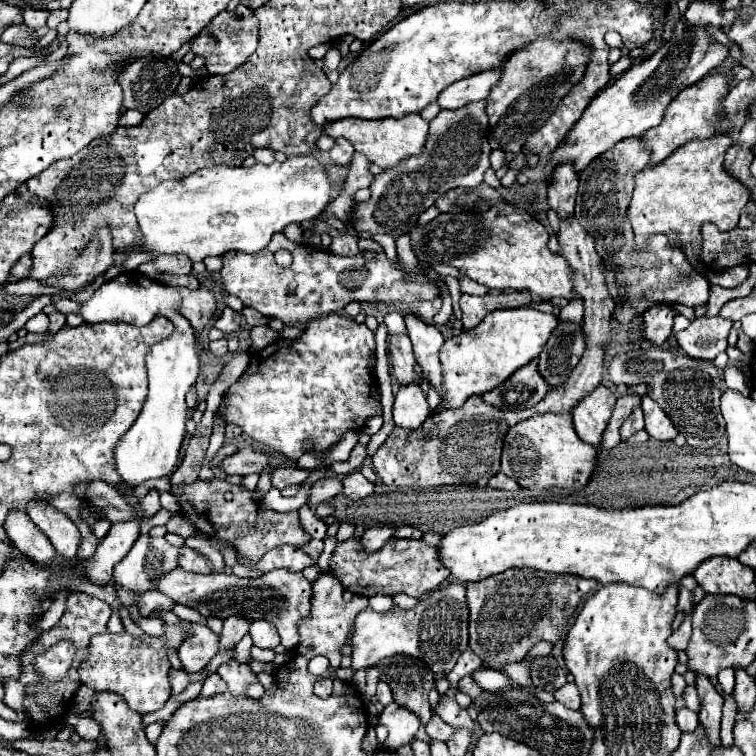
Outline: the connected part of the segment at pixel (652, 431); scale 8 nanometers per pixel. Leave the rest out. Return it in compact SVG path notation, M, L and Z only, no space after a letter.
M644 395L642 397L642 413L644 413L644 421L646 421L646 431L652 439L658 441L670 441L678 435L676 427L672 425L672 421L666 417L666 413L658 407L658 403L654 403L652 397Z

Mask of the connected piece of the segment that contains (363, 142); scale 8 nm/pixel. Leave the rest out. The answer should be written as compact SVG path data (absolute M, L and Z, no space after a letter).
M418 113L404 115L400 119L388 117L388 119L378 119L378 121L366 121L366 119L338 119L332 123L324 125L324 131L328 137L338 139L344 137L348 139L356 151L364 153L366 159L374 165L380 165L382 169L398 165L404 157L418 155L426 143L428 135L428 121L424 121Z

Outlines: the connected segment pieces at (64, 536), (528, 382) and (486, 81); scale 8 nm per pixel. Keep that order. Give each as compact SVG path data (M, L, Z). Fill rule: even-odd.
M36 501L26 505L26 513L40 527L40 531L48 535L48 539L56 547L58 555L62 555L62 559L76 561L80 533L78 533L78 527L72 523L72 519L68 519L66 513L58 511L50 503L36 503Z
M534 359L518 369L502 385L484 393L482 399L502 411L522 411L526 407L534 407L534 403L538 403L548 393L548 389L548 383L538 373L538 359Z
M484 71L484 73L476 73L472 77L460 79L438 95L438 105L440 105L440 109L456 111L472 101L482 101L482 99L486 99L486 95L490 93L490 87L498 79L500 79L500 71Z

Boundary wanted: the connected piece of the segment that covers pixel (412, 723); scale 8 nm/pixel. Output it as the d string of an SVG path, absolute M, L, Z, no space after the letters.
M390 703L388 707L384 707L378 719L382 725L388 727L388 739L382 743L384 751L396 751L400 745L410 743L416 731L420 729L420 719L412 711L396 703Z

